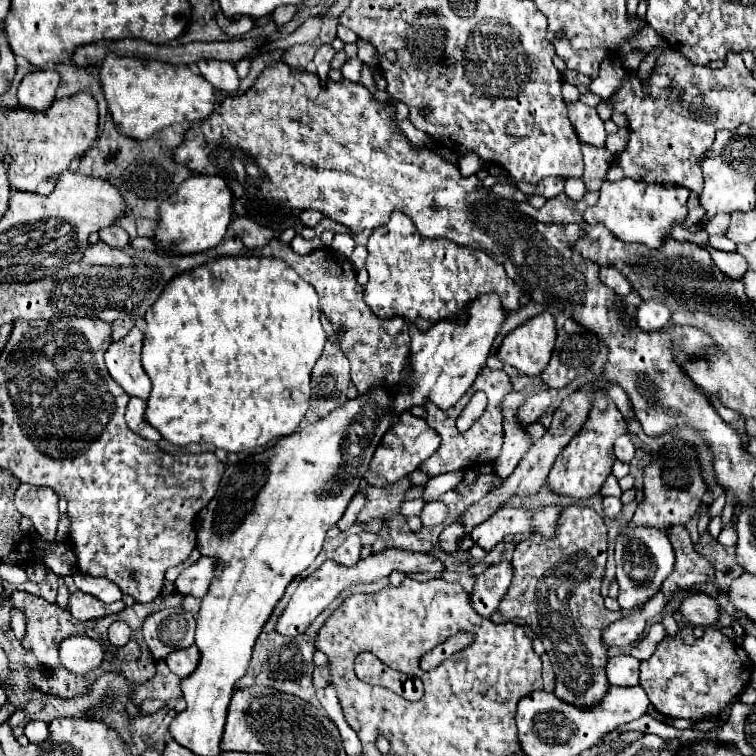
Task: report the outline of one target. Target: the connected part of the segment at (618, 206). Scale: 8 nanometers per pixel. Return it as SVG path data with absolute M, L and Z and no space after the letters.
M633 179L605 181L599 191L599 201L585 209L583 217L589 225L605 225L623 243L641 243L647 247L659 247L669 235L673 223L683 223L687 217L687 187L667 187L659 183L637 183Z

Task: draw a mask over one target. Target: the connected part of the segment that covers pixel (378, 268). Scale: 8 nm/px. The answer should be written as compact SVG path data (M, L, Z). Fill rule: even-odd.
M395 211L389 219L389 223L373 229L369 241L367 241L367 271L369 271L369 281L365 285L365 303L371 307L371 311L381 317L381 319L389 319L389 317L405 317L407 321L415 323L419 327L419 331L427 331L431 329L439 319L445 317L453 317L457 313L463 311L463 307L477 299L479 295L485 293L499 293L503 307L507 307L509 311L515 311L519 307L519 287L507 277L503 265L495 263L487 253L473 249L473 247L463 247L457 245L449 239L429 239L417 233L415 225L411 223L411 219L407 219L407 215Z

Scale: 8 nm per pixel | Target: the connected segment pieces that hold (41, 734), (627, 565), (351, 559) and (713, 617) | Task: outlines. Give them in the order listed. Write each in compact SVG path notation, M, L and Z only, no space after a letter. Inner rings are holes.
M29 721L25 725L25 735L31 743L41 743L47 739L47 723L43 721Z
M623 525L615 543L615 563L617 563L617 583L619 583L619 605L623 611L633 611L641 607L651 595L661 589L661 583L673 571L675 553L667 535L655 527L633 527ZM631 543L639 545L631 545ZM637 547L637 549L633 549ZM641 547L641 549L639 549Z
M351 535L347 537L347 541L337 547L333 551L333 561L339 561L339 565L345 565L345 567L353 567L357 561L359 561L359 551L361 551L361 539L359 535Z
M691 595L677 609L687 623L709 627L719 619L719 603L715 599L707 599L707 595Z

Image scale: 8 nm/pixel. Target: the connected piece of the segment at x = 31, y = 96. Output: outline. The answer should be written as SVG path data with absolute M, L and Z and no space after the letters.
M37 69L37 71L27 73L17 89L19 105L23 109L33 109L33 111L47 109L51 105L51 101L55 99L57 85L59 85L57 71Z

